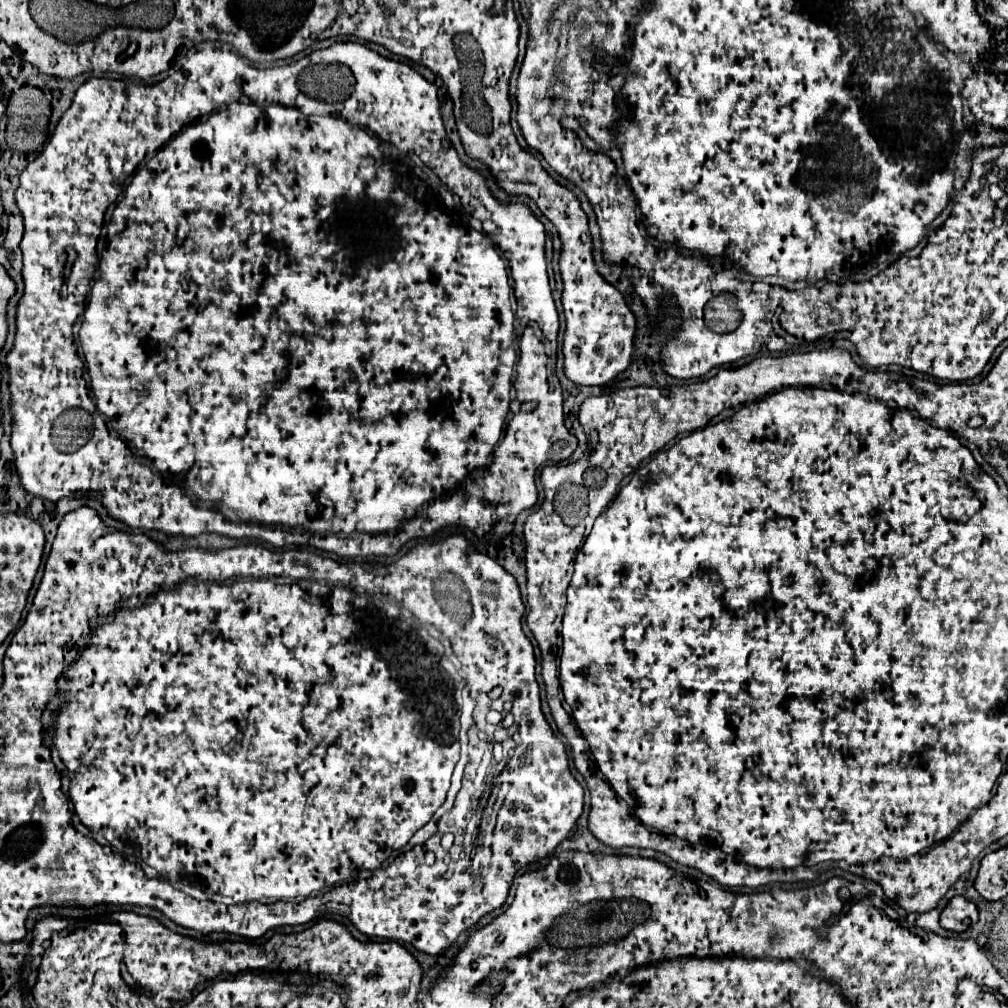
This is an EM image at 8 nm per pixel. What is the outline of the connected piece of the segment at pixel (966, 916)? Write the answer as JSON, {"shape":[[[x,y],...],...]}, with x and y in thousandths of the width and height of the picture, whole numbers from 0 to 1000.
{"shape":[[[952,888],[942,892],[942,896],[933,906],[933,918],[937,922],[948,924],[948,926],[962,922],[964,918],[968,918],[968,914],[970,914],[968,898],[964,894],[960,894],[958,890],[952,890]]]}

